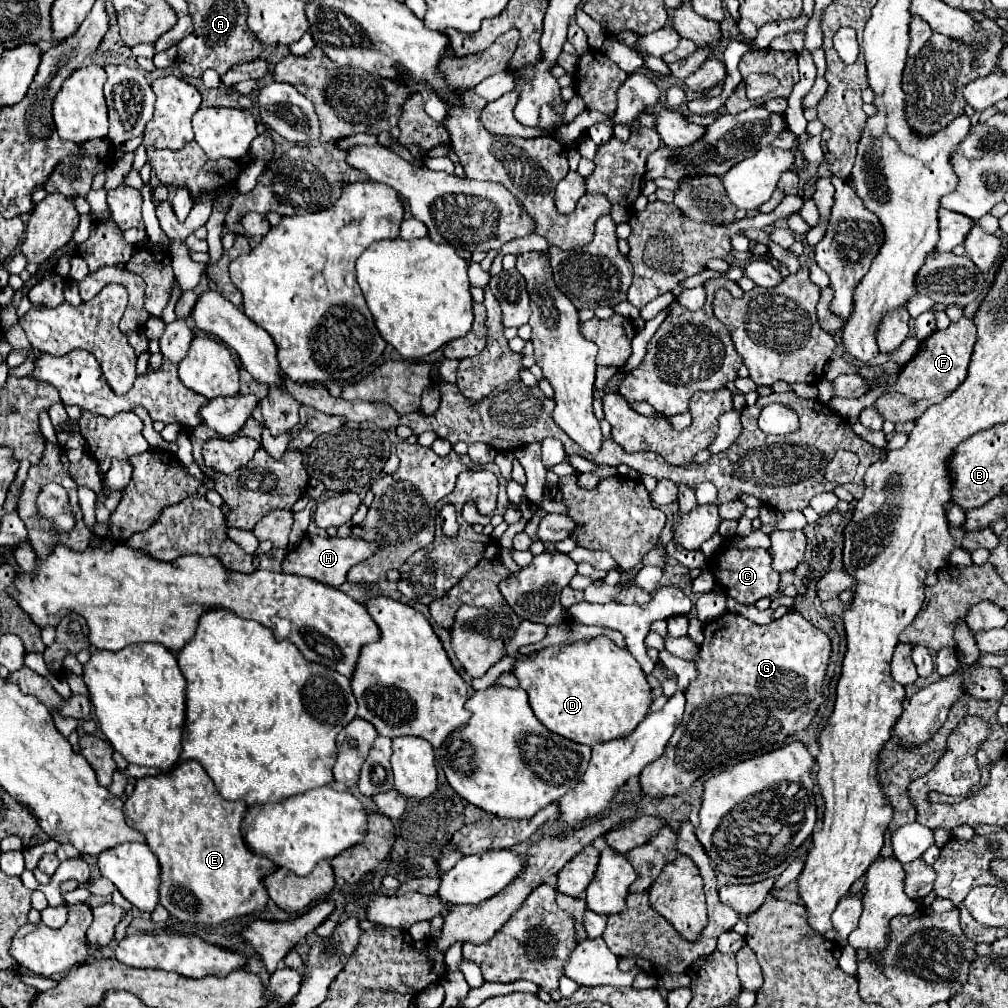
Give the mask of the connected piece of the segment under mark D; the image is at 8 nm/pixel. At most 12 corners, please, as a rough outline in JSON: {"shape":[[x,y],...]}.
{"shape":[[608,637],[512,671],[544,727],[590,747],[628,737],[654,701]]}

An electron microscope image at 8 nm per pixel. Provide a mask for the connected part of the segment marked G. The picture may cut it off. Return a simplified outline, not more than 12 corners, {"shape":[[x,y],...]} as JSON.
{"shape":[[788,611],[704,625],[648,797],[780,749],[824,703],[830,637]]}

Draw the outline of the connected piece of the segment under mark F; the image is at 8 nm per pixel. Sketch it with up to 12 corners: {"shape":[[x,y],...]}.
{"shape":[[972,319],[924,339],[874,407],[914,421],[964,383]]}

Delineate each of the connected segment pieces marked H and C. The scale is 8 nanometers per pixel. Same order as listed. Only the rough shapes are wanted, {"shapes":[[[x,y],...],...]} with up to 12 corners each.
{"shapes":[[[304,535],[282,571],[330,587],[376,553],[362,539]],[[722,547],[718,585],[742,605],[778,593],[766,549]]]}

